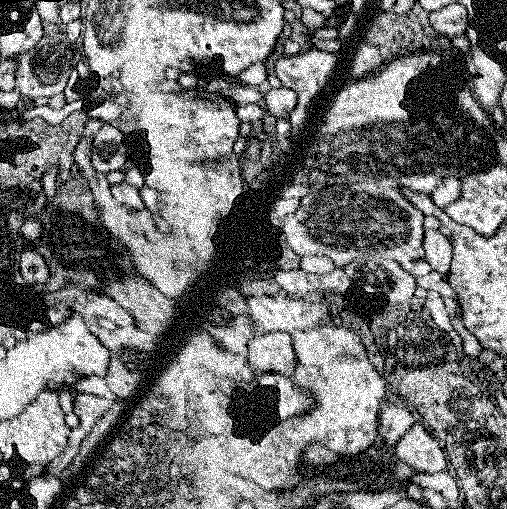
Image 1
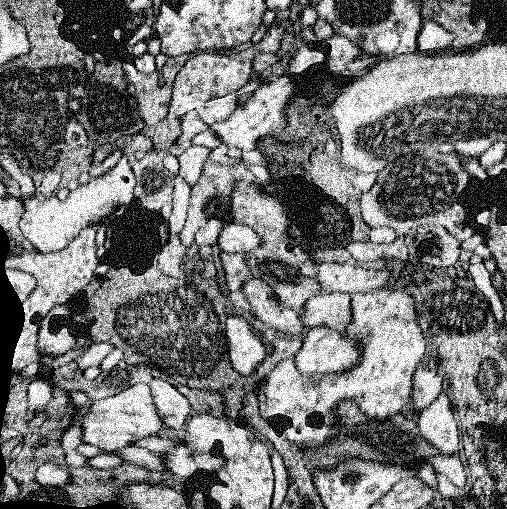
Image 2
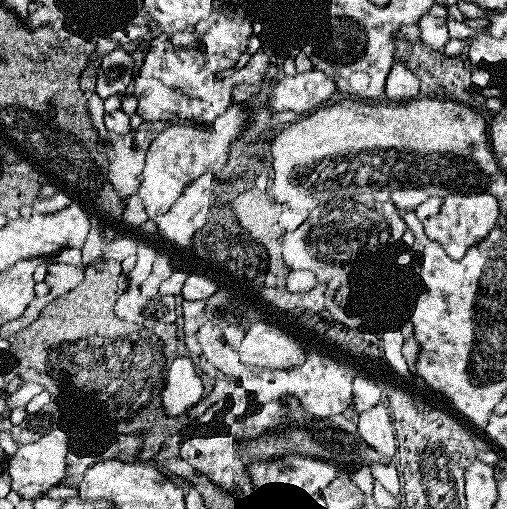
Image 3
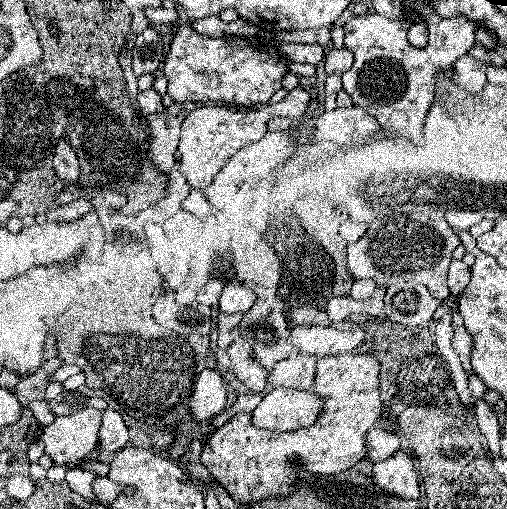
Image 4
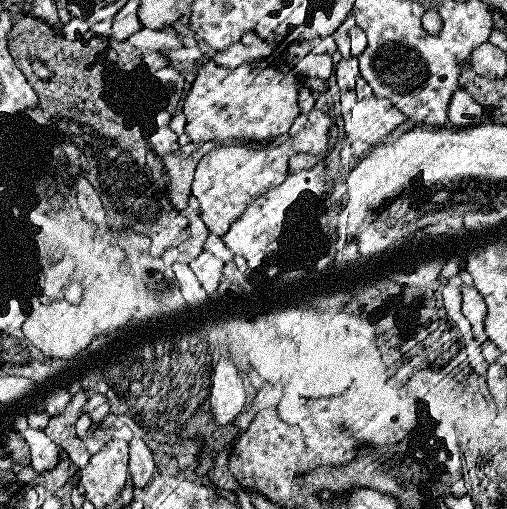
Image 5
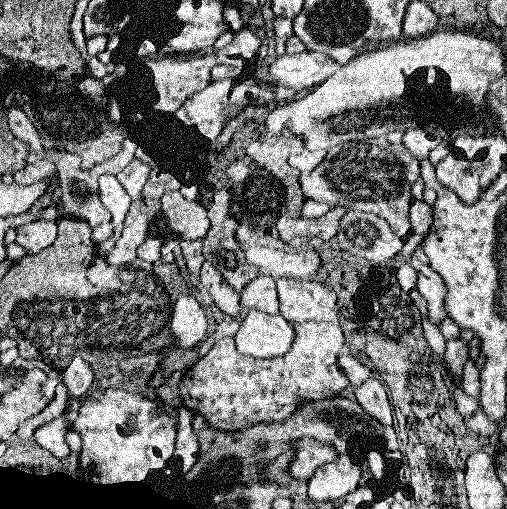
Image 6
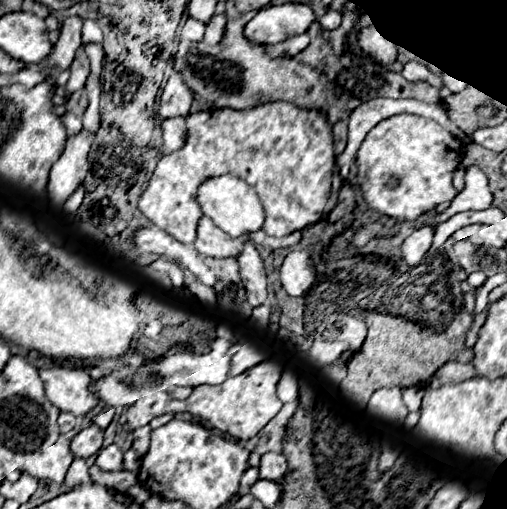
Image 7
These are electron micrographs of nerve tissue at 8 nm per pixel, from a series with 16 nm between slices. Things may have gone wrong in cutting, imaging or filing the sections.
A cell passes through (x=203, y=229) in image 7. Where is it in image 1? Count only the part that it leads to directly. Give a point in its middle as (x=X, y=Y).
(x=278, y=353)

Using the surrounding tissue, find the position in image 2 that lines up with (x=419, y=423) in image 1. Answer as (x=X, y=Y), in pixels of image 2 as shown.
(x=445, y=395)

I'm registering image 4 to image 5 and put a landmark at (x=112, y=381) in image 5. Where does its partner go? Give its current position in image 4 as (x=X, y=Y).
(x=91, y=358)

